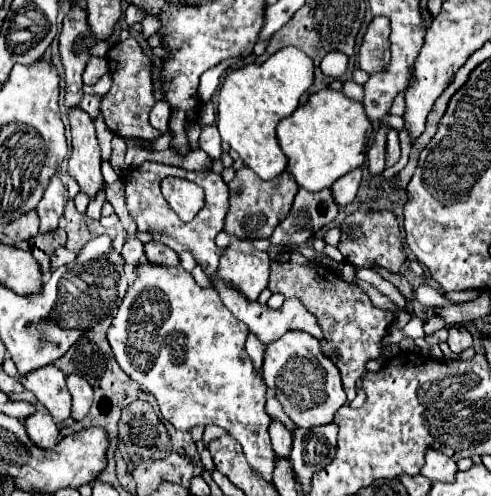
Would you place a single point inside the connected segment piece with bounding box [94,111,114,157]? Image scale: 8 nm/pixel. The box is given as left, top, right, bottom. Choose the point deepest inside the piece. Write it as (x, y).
(104, 134)

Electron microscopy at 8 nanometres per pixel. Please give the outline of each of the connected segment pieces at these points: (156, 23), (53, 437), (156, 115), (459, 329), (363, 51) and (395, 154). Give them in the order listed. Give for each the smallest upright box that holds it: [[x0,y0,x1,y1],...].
[[142,15,162,37],[26,409,58,449],[150,99,172,133],[448,325,472,353],[358,17,390,75],[386,129,400,167]]

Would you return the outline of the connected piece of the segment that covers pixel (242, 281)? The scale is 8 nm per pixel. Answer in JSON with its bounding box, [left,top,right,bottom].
[218,241,270,301]

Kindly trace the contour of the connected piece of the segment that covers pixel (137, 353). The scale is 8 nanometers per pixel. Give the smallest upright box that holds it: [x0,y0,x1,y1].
[108,263,274,479]

